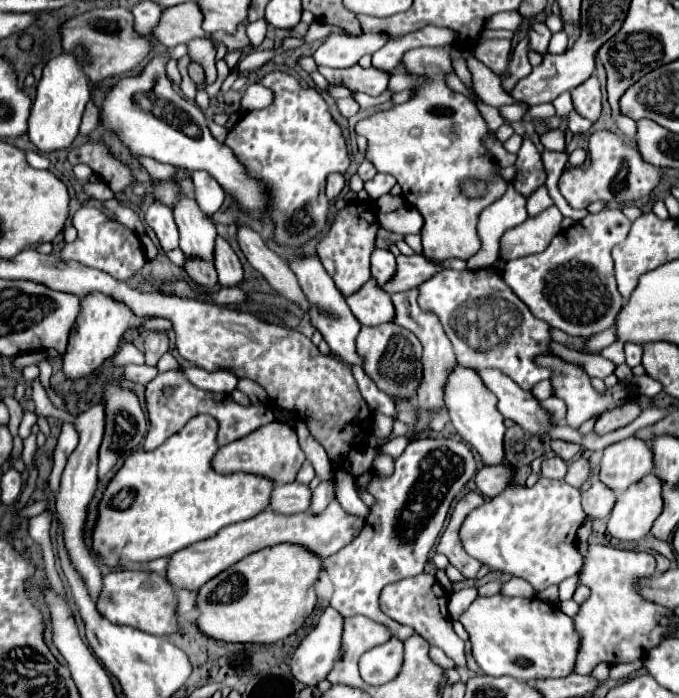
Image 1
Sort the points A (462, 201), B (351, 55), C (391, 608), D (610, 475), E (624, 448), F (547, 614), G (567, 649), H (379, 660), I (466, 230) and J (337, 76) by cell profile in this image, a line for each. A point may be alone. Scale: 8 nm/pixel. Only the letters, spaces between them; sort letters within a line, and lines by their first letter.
A I
B
C
D E
F G
H
J

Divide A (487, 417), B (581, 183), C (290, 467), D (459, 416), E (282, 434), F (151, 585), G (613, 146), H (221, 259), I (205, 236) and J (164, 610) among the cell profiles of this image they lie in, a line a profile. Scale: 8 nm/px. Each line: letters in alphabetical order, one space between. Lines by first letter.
A D
B G
C E
F J
H
I

